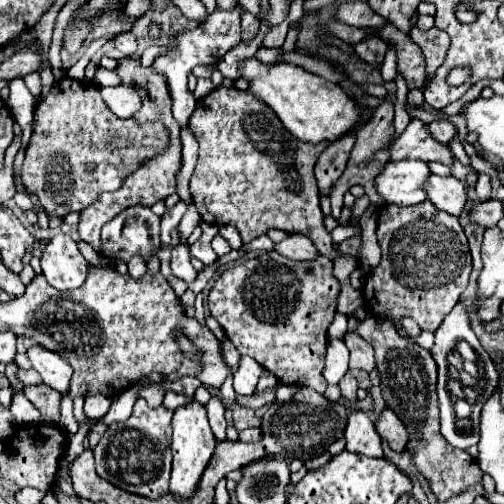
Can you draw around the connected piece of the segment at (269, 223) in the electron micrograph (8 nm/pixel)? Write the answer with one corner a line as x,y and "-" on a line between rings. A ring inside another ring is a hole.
217,87
199,99
189,129
199,143
199,161
191,175
189,189
205,223
235,225
243,243
253,241
271,227
301,233
307,235
325,257
337,257
331,235
323,225
313,175
315,161
327,145
299,141
287,133
271,107
253,93
237,91
235,87

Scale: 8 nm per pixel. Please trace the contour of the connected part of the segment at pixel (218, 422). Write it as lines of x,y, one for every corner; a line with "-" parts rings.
211,397
211,401
207,403
207,417
209,417
209,425
211,431
215,435
215,441
225,441
225,407
217,397

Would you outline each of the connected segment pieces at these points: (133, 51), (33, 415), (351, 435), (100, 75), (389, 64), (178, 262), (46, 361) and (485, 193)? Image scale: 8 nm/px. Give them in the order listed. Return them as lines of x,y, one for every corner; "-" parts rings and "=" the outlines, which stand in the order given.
123,33
115,39
115,47
119,49
119,53
123,57
135,57
137,55
137,39
135,35
129,35
129,33
=
23,391
19,395
13,397
13,405
11,405
11,413
17,421
19,427
27,429
27,427
35,427
39,425
39,411
35,409
35,405
31,405
31,401
25,399
=
353,411
349,415
349,425
345,429
347,451
367,455
367,457
383,457
381,435
375,429
375,423
367,417
365,411
=
99,67
97,69
97,75
95,75
95,83
99,85
99,87
115,87
115,85
119,85
119,77
113,73
113,71
107,71
107,69
103,69
103,67
=
389,49
385,55
385,61
381,65
381,77
385,81
395,81
395,77
397,77
397,55
393,49
=
175,245
173,257
171,257
171,273
177,279
183,279
185,283
191,283
197,277
197,271
193,269
189,261
189,245
=
41,345
29,347
27,357
31,359
33,369
39,371
39,375
43,377
45,385
49,385
51,389
55,389
59,393
69,391
69,379
73,375
73,369
63,357
59,357
57,353
53,353
=
479,173
477,177
477,183
475,183
475,191
481,199
489,199
489,193
491,193
491,181
489,181
489,175
485,173

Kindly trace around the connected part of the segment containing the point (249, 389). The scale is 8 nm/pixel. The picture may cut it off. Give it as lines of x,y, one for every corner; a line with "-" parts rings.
241,357
239,369
233,373
233,387
237,395
253,395
259,375
261,375
263,367
251,359
251,357

